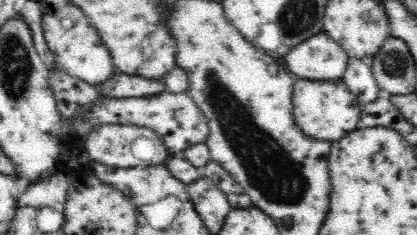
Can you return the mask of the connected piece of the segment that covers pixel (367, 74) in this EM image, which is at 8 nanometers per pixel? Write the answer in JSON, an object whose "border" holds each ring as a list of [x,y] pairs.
{"border":[[[348,58],[348,66],[342,80],[352,95],[356,96],[359,105],[375,102],[379,98],[380,88],[369,62],[364,59]]]}

